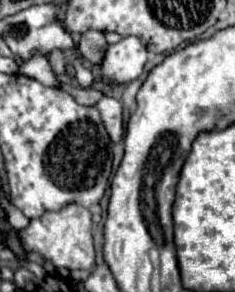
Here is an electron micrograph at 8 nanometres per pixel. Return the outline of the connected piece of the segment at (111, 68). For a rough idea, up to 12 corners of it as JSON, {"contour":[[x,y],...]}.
{"contour":[[135,36],[107,46],[101,76],[127,84],[141,76],[147,48]]}

